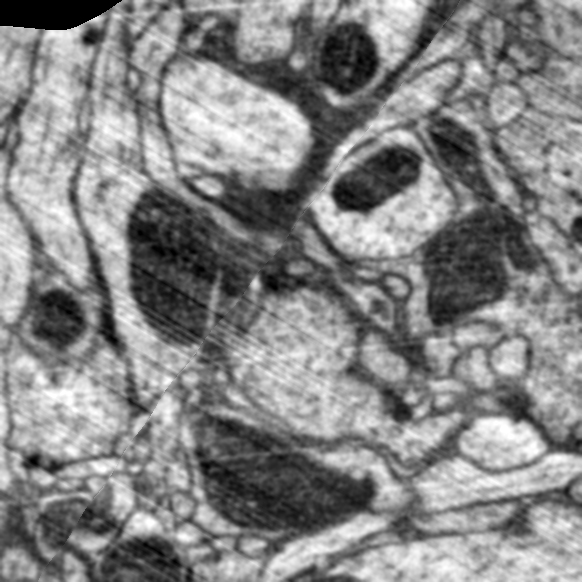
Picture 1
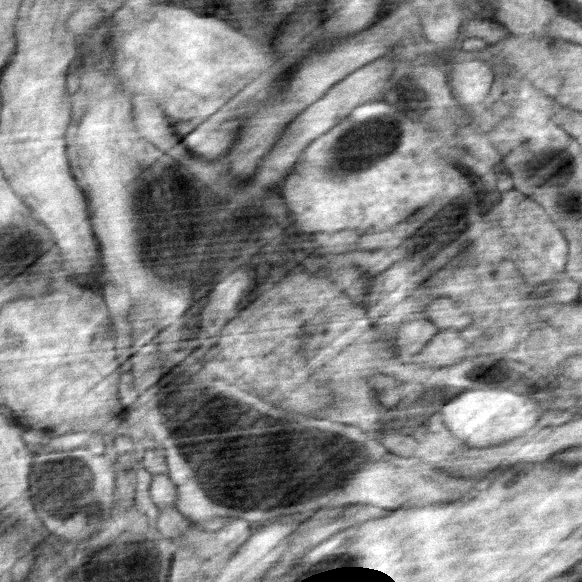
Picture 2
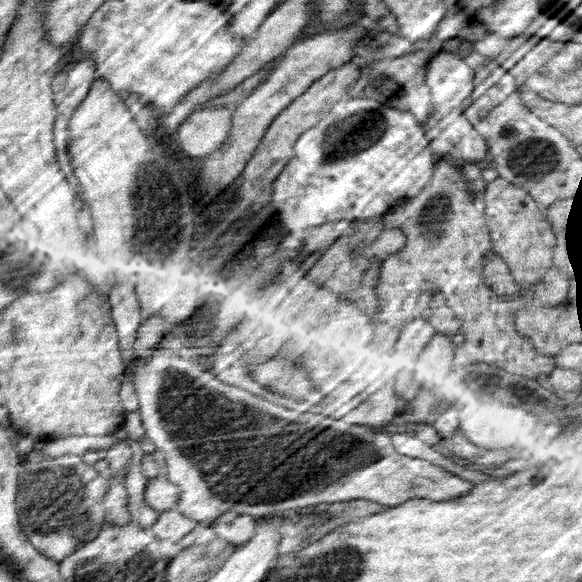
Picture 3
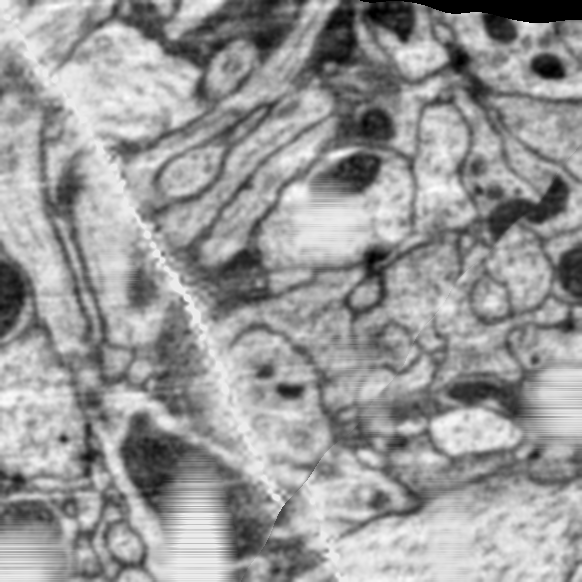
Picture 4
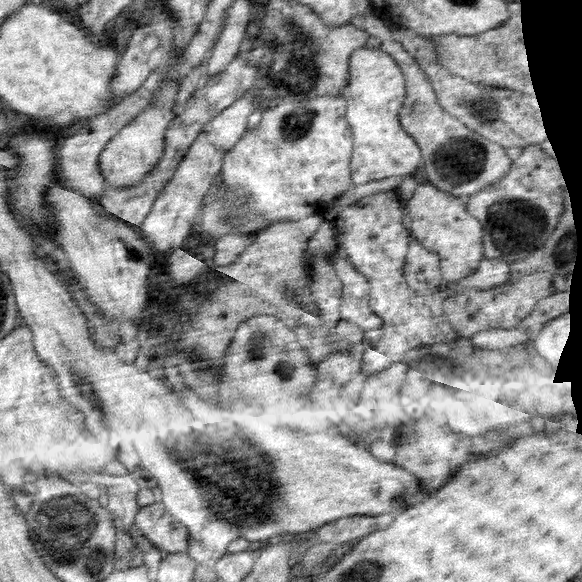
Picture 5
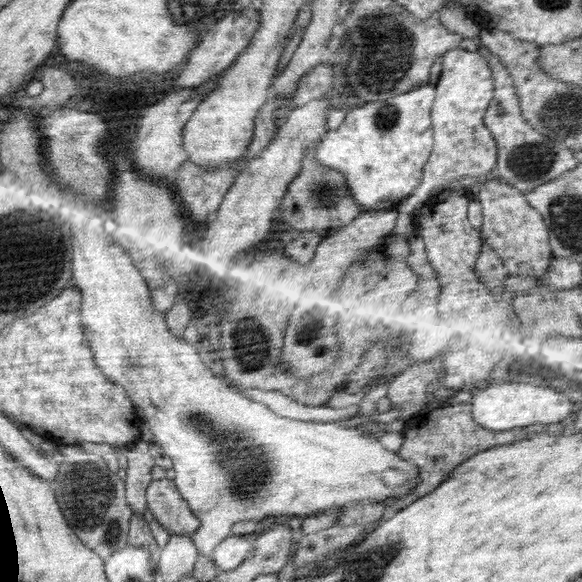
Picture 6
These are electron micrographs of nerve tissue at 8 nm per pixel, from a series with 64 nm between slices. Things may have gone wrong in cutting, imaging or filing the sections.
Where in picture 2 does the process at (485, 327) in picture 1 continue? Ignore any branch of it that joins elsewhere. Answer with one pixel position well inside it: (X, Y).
(445, 313)

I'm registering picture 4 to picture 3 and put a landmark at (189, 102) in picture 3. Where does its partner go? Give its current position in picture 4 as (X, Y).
(170, 148)

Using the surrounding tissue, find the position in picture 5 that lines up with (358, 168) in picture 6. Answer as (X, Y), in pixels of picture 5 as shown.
(273, 171)

